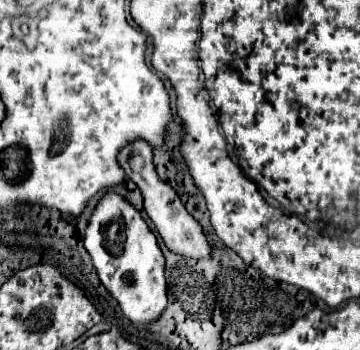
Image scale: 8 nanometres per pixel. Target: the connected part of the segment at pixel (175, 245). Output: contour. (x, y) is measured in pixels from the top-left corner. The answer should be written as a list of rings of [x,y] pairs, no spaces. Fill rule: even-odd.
[[[136,139],[134,143],[124,145],[124,149],[118,151],[118,163],[124,169],[126,177],[130,181],[134,181],[144,197],[144,209],[148,213],[148,217],[152,219],[152,223],[156,225],[160,237],[164,239],[166,247],[182,257],[194,257],[194,259],[206,259],[210,255],[210,245],[202,233],[200,223],[186,211],[186,207],[182,205],[180,197],[176,195],[176,191],[172,187],[168,187],[156,173],[154,163],[152,163],[152,147],[148,143],[144,143],[142,139]]]

